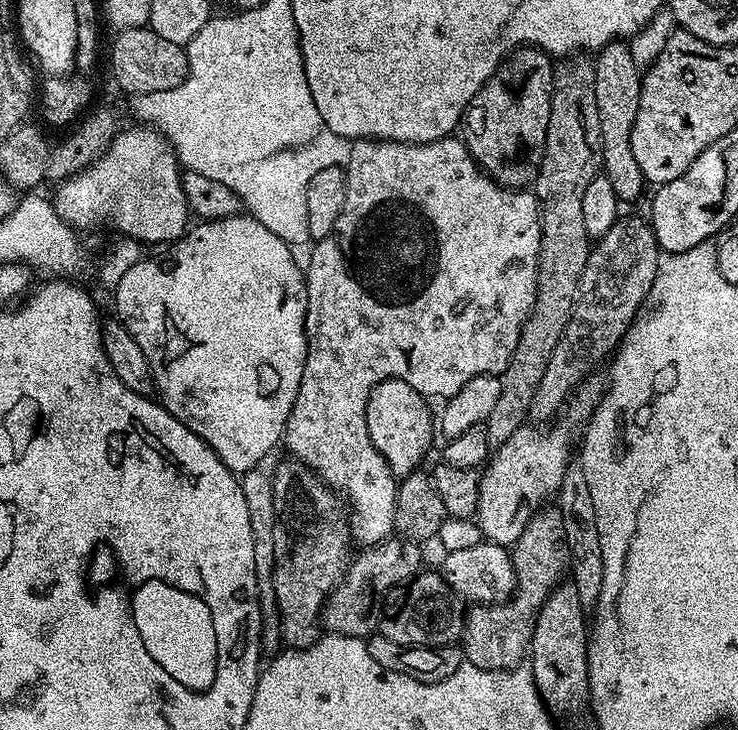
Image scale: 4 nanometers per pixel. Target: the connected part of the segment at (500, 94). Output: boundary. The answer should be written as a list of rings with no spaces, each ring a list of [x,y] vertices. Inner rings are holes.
[[[525,46],[516,49],[470,98],[462,117],[462,139],[477,164],[502,188],[524,190],[535,181],[546,146],[546,130],[550,126],[550,98],[552,97],[553,57],[540,48]]]

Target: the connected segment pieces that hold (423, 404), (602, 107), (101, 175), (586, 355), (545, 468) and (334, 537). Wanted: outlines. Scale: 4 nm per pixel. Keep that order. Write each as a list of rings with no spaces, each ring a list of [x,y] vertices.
[[[383,380],[374,386],[366,402],[366,430],[370,430],[370,442],[390,466],[397,478],[409,476],[417,471],[432,444],[434,436],[434,412],[428,409],[429,401],[414,386],[401,380]]]
[[[622,40],[612,41],[599,49],[593,61],[593,68],[599,134],[602,136],[602,174],[610,180],[610,186],[613,187],[617,200],[627,204],[634,201],[643,188],[646,188],[644,175],[638,167],[638,162],[635,161],[630,145],[630,134],[633,132],[634,119],[638,114],[638,103],[641,102],[643,77],[627,43]]]
[[[151,126],[135,127],[128,128],[125,132],[124,129],[117,131],[107,151],[101,153],[88,168],[83,168],[76,176],[68,177],[57,187],[60,189],[54,195],[56,212],[73,230],[113,224],[121,237],[134,239],[144,246],[164,246],[180,239],[190,224],[189,208],[180,185],[182,172],[178,167],[176,153],[172,151],[172,145],[163,132],[158,132]]]
[[[626,216],[619,217],[589,251],[570,320],[550,356],[530,404],[529,417],[533,421],[551,421],[555,412],[563,406],[565,409],[577,385],[593,373],[596,364],[604,358],[606,360],[619,347],[652,291],[660,257],[659,244],[645,219]]]
[[[523,424],[491,453],[486,467],[479,473],[478,504],[474,519],[485,541],[505,546],[515,544],[532,515],[547,501],[544,499],[559,493],[562,478],[574,460],[574,444],[572,448],[571,426],[555,424]]]
[[[284,458],[277,466],[276,472],[271,473],[271,478],[276,511],[272,585],[276,595],[276,616],[280,622],[280,639],[289,649],[308,648],[322,635],[320,611],[324,608],[324,603],[328,601],[328,596],[336,589],[344,573],[348,571],[350,526],[341,497],[301,460]]]

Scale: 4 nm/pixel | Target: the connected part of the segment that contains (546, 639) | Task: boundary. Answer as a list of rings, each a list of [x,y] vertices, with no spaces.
[[[561,582],[540,607],[530,645],[530,667],[536,689],[553,713],[576,712],[590,700],[588,691],[588,642],[590,624],[584,621],[586,609],[571,582]]]

